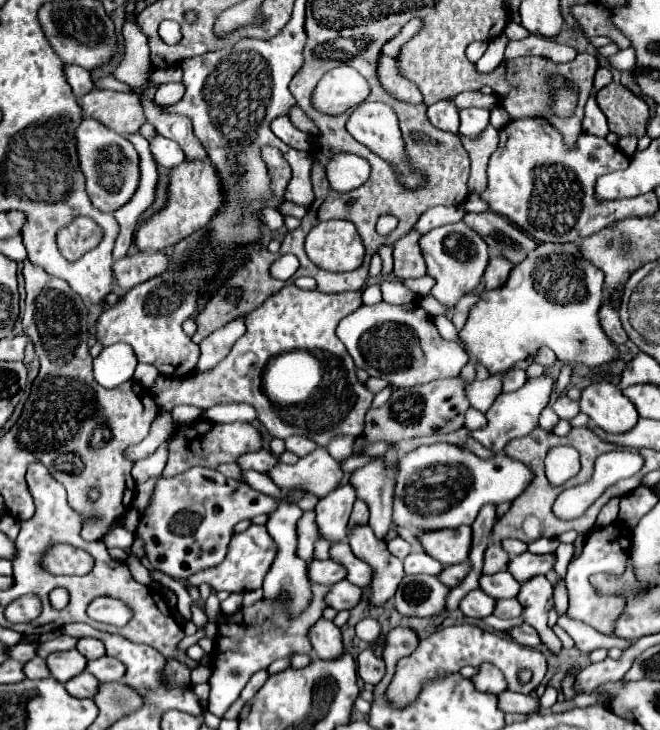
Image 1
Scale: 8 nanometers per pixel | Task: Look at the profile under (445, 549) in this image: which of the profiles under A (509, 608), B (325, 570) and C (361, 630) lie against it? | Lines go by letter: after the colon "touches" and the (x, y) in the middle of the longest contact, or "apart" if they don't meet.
A: apart
B: apart
C: apart

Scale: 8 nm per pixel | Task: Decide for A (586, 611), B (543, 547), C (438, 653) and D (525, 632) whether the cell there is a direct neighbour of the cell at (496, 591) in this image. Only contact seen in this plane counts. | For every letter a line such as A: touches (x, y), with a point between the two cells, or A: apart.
A: apart
B: apart
C: apart
D: apart

